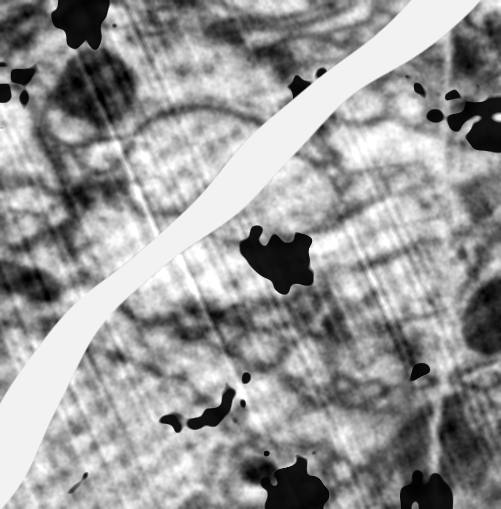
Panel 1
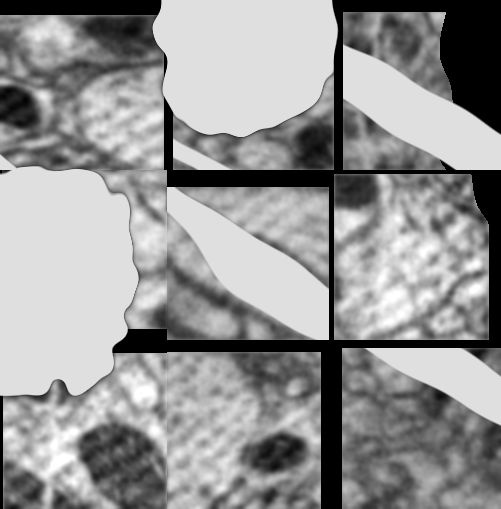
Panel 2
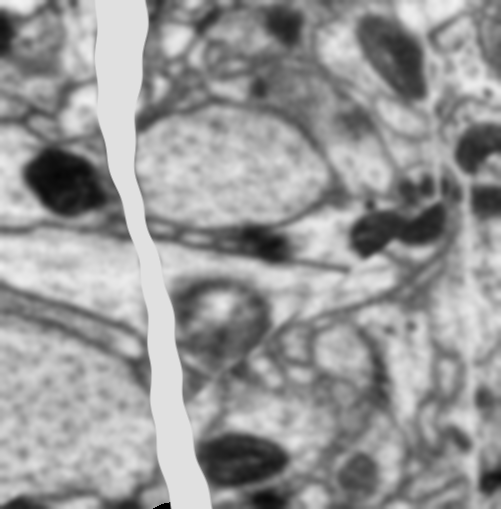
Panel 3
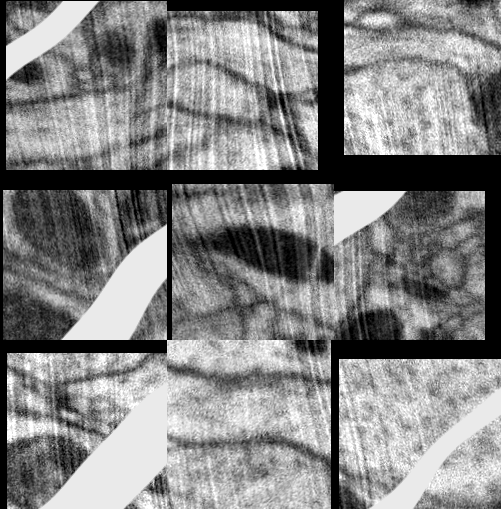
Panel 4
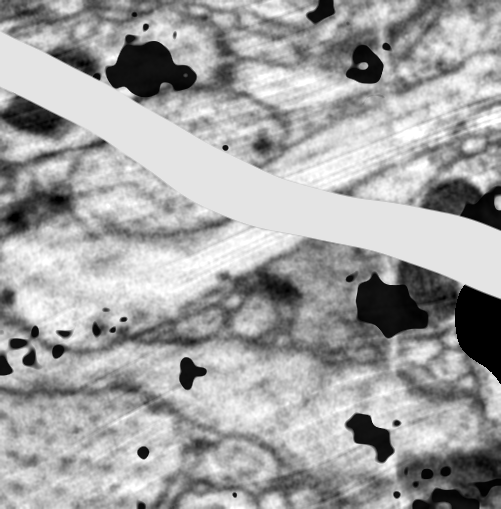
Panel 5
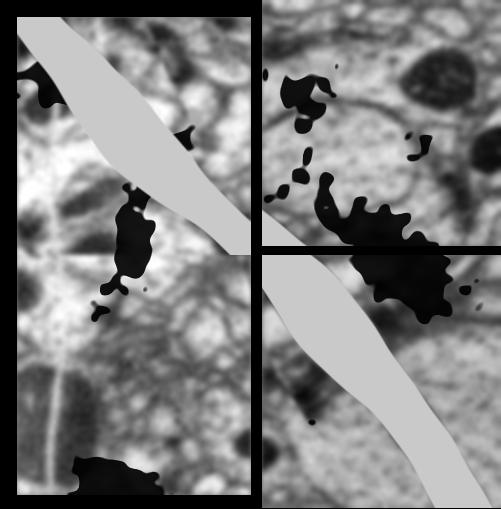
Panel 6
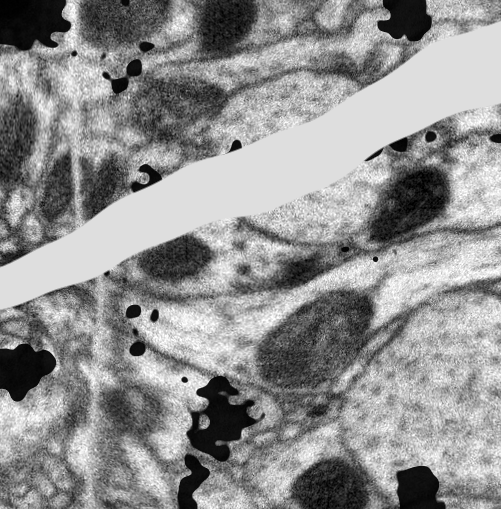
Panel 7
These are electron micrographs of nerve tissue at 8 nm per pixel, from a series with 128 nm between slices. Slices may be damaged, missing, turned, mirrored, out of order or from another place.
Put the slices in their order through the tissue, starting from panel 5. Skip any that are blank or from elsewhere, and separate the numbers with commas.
5, 1, 6, 2, 3, 7, 4

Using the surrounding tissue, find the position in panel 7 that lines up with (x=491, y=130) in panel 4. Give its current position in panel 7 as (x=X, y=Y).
(x=203, y=126)

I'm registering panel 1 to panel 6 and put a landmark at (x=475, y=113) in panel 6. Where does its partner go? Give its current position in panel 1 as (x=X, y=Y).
(x=65, y=121)

